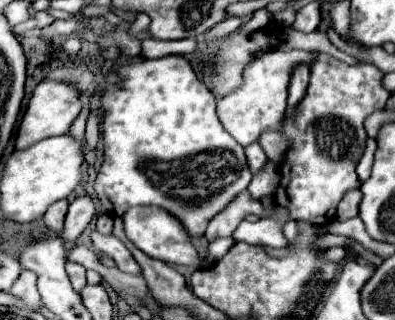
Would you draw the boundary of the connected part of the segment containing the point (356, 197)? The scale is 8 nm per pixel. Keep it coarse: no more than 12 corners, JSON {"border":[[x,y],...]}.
{"border":[[351,190],[337,208],[337,220],[359,214],[363,194]]}

